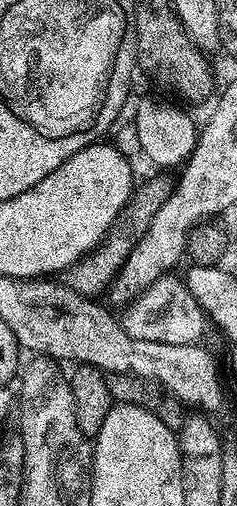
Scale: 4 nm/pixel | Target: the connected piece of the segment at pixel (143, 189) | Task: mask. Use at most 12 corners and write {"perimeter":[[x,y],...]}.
{"perimeter":[[141,182],[103,243],[63,272],[103,294],[167,201],[171,182]]}

